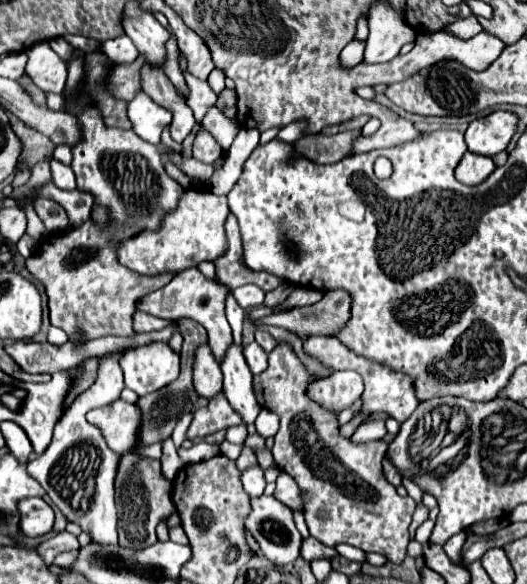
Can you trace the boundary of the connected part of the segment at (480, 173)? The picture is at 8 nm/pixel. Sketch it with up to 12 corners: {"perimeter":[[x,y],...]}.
{"perimeter":[[465,152],[455,178],[477,186],[497,166],[491,158]]}

